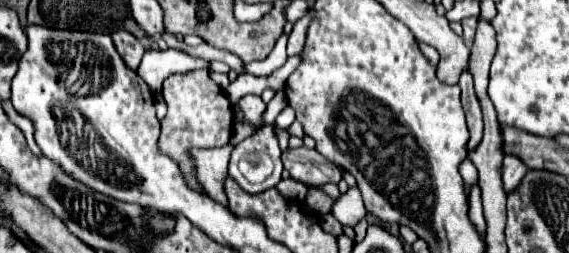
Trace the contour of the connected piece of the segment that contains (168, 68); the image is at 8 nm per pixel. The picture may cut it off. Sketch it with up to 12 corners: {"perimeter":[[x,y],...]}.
{"perimeter":[[148,50],[138,76],[152,92],[170,74],[208,70],[210,60],[184,50]]}

